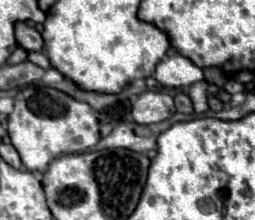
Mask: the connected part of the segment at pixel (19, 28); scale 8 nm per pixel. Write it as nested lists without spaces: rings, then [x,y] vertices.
[[[18,23],[16,25],[16,41],[26,49],[26,51],[44,51],[44,41],[42,35],[28,27],[26,23]]]

